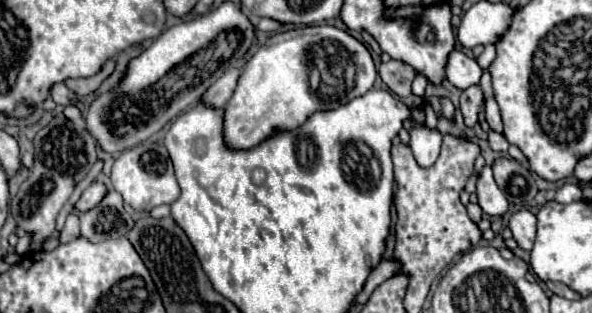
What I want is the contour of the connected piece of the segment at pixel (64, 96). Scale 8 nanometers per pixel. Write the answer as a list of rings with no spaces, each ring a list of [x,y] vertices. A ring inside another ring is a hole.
[[[58,83],[58,85],[54,85],[54,89],[52,89],[52,99],[58,103],[58,105],[70,105],[72,101],[74,101],[74,93],[64,85],[64,83]]]

